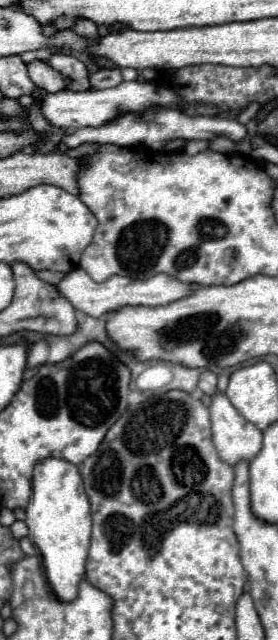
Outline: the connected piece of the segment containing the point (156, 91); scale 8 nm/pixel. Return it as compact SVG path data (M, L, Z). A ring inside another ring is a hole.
M121 82L115 88L107 88L107 90L87 90L87 92L73 92L73 90L61 90L55 94L45 94L43 96L43 116L55 126L55 128L63 128L69 132L75 132L79 128L85 126L103 126L113 122L115 118L123 116L123 114L143 114L149 108L179 108L181 98L177 96L177 92L169 86L163 84L155 84L155 82Z

